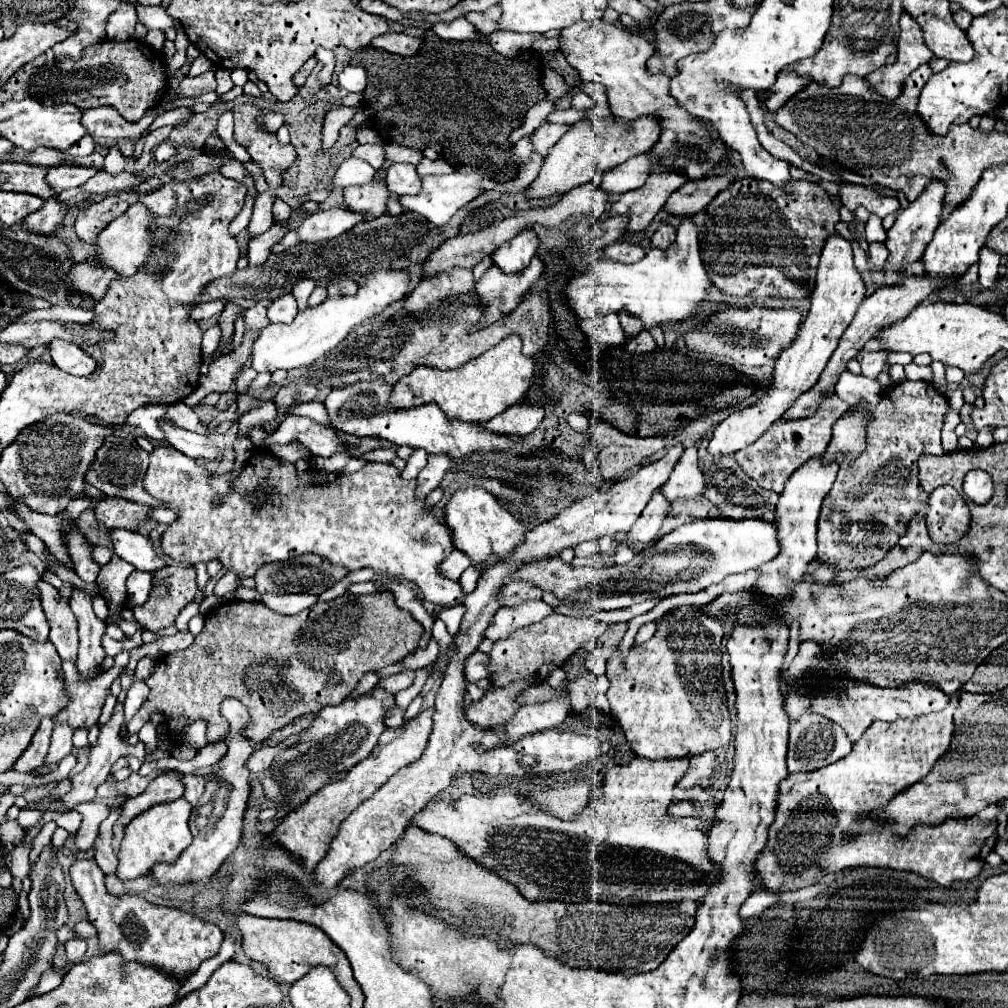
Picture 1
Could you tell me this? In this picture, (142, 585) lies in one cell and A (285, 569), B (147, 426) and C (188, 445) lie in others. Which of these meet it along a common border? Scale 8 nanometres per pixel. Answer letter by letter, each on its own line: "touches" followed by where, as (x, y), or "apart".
A: apart
B: apart
C: apart

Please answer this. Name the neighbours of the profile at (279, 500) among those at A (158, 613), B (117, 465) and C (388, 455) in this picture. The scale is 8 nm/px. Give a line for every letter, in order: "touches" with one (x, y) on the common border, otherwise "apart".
A: touches (186, 565)
B: touches (144, 487)
C: touches (380, 461)

